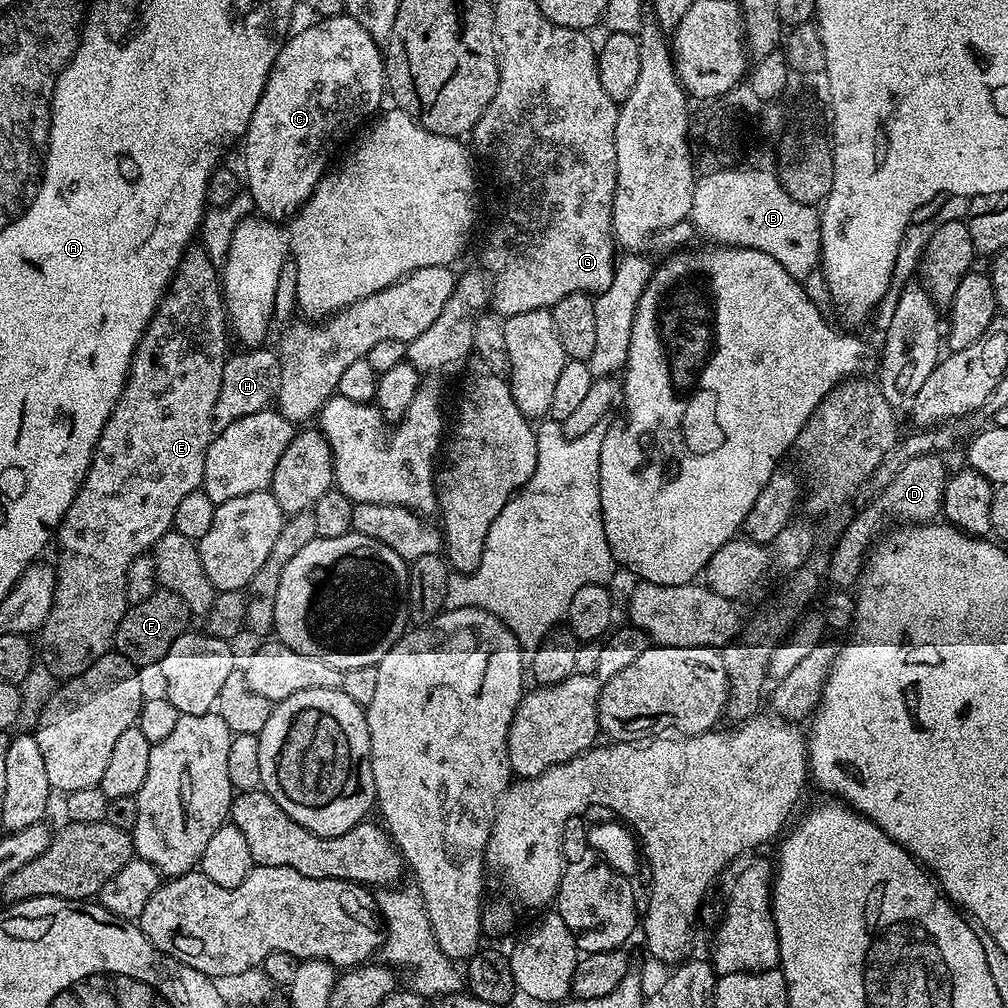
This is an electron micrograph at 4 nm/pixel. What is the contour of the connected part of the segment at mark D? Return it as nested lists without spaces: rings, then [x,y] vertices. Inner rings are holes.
[[[922,454],[906,458],[896,472],[881,490],[880,494],[848,524],[841,534],[834,552],[829,555],[827,579],[830,578],[835,587],[853,587],[862,574],[866,553],[873,542],[883,533],[882,528],[894,518],[896,522],[931,523],[943,511],[945,482],[948,469],[941,455]]]

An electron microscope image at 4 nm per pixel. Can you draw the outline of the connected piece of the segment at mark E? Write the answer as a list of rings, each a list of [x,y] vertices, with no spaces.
[[[203,246],[189,247],[184,253],[180,264],[172,275],[172,282],[168,285],[168,290],[164,297],[160,299],[160,304],[156,307],[156,313],[152,315],[152,320],[146,326],[142,338],[132,355],[128,380],[124,384],[122,394],[102,430],[102,434],[96,443],[96,449],[92,455],[92,461],[88,467],[86,478],[74,498],[70,502],[70,510],[62,518],[58,529],[58,540],[60,536],[60,557],[54,560],[56,569],[56,589],[54,590],[54,602],[50,606],[50,614],[46,614],[46,622],[41,626],[38,639],[38,656],[48,667],[48,672],[52,676],[57,676],[57,681],[73,680],[78,674],[82,674],[98,658],[102,658],[113,647],[116,631],[122,622],[122,618],[128,613],[129,603],[126,598],[126,574],[130,570],[130,562],[134,558],[145,555],[162,538],[162,534],[173,531],[172,523],[174,514],[178,511],[178,506],[186,494],[197,491],[203,485],[204,471],[206,470],[206,450],[214,435],[214,417],[216,414],[216,399],[218,390],[222,390],[222,370],[224,362],[230,355],[228,349],[228,336],[230,325],[228,323],[228,310],[224,306],[224,294],[222,291],[222,272],[216,263],[208,257],[208,252]]]

